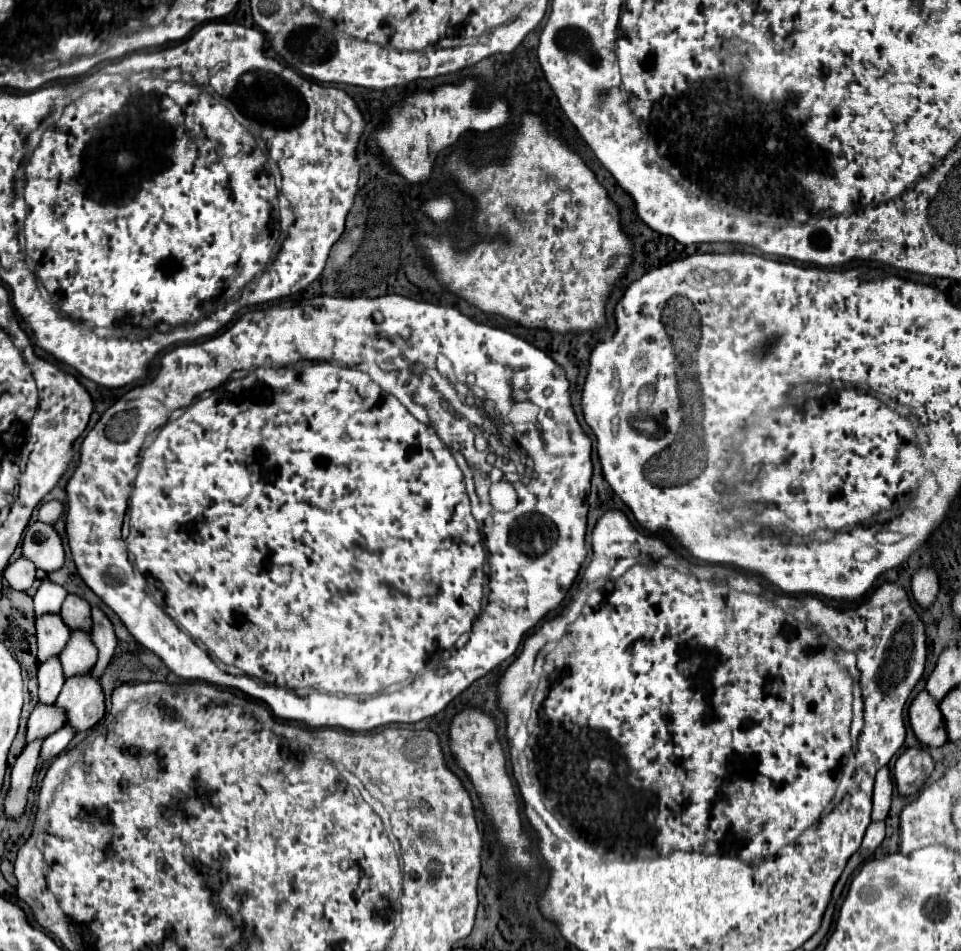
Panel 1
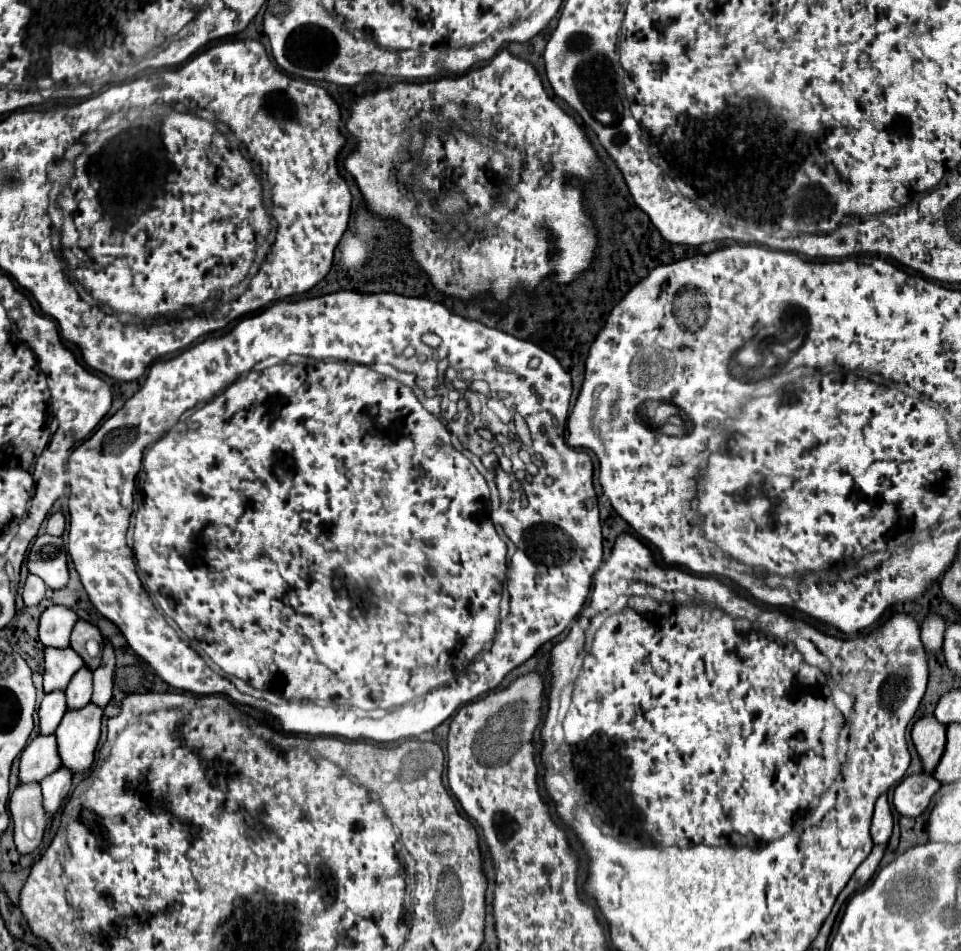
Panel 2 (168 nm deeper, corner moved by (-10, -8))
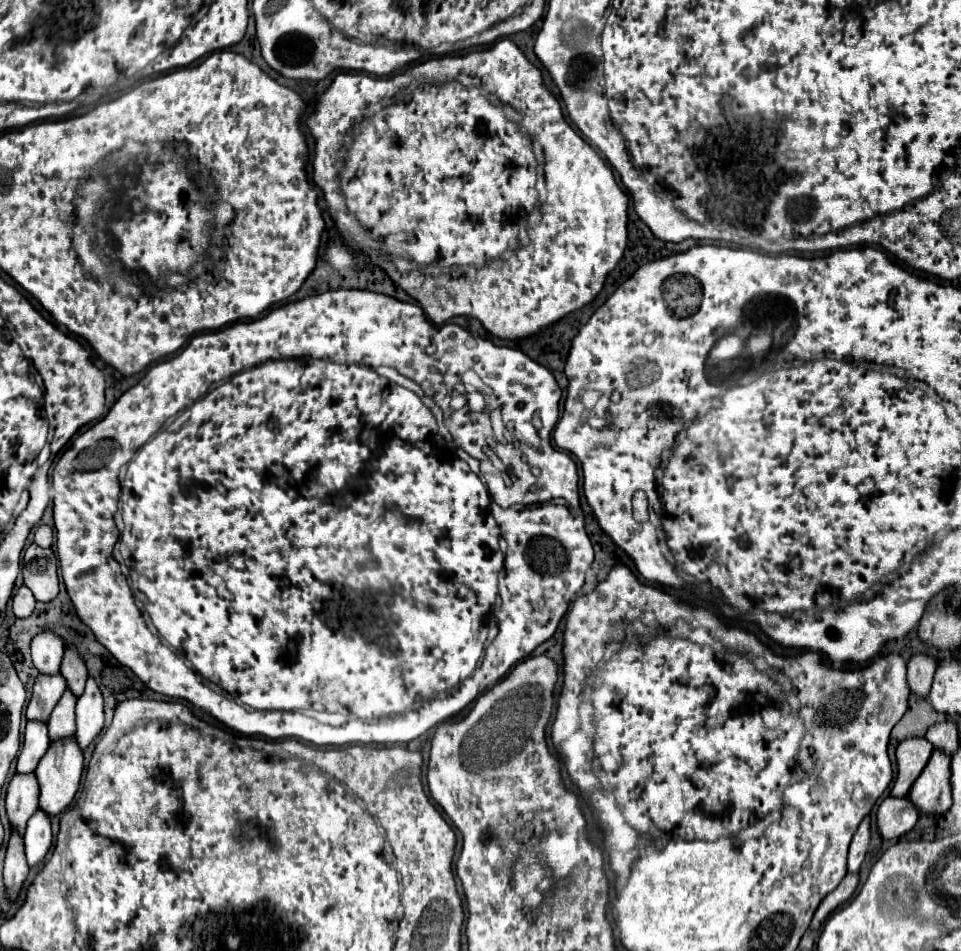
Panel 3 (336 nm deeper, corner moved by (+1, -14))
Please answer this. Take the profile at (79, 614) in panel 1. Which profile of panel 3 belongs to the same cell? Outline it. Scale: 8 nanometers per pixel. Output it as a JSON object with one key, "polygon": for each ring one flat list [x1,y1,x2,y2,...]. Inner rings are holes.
{"polygon":[[65,646,65,656,61,662,61,674,67,680,67,686,73,690,75,696,81,696,87,680,87,666,79,650,73,646]]}

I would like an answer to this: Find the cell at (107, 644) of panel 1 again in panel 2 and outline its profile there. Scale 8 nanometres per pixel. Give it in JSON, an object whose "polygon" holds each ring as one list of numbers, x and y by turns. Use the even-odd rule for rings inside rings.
{"polygon":[[106,642,102,650,102,664,100,668,94,670,94,694,92,694,92,704,106,708,110,698,112,698,112,674,114,674,116,658,114,658,114,648]]}

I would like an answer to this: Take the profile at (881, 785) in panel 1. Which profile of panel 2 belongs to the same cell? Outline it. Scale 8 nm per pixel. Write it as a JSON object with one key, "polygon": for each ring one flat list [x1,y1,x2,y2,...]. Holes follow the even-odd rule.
{"polygon":[[882,794,876,800,876,808,874,808,874,816,872,816,872,826,870,826,870,836,872,836,872,842,878,846,878,844,886,844,890,834,892,834,892,814,890,814,888,796]]}

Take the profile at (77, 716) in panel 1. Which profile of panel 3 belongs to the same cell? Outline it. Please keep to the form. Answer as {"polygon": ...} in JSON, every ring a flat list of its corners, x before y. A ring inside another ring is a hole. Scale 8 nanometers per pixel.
{"polygon":[[67,736,65,740,53,740,45,752,45,756,41,758,41,764,35,770,37,780,39,780,39,788,41,788,41,796,39,796,39,808,45,810,47,814,55,816,59,814,65,806,69,806,69,802,73,800,73,796,79,790,79,782,81,782,81,774,83,774,83,752,77,744,75,736]]}

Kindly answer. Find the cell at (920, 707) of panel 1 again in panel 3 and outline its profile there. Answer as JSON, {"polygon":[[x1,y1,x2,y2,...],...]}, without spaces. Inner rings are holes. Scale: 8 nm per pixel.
{"polygon":[[907,738,897,746,897,764,899,774,893,784,891,796,907,796,913,782,923,772,929,756,933,752,933,744,925,738]]}

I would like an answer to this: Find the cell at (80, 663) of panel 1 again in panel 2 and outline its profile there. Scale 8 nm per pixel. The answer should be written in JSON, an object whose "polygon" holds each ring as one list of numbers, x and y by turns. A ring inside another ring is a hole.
{"polygon":[[80,668,66,688,66,708,80,710,90,702,92,696,92,672,88,668]]}

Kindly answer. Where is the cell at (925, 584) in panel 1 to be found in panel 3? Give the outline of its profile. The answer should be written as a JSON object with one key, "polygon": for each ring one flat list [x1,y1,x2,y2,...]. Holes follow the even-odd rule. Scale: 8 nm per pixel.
{"polygon":[[915,652,911,656,909,666,907,666,907,682,909,682,911,692,915,692,919,696,929,694,931,680,933,680,933,674,935,674,935,666,937,666,937,662,929,654]]}

